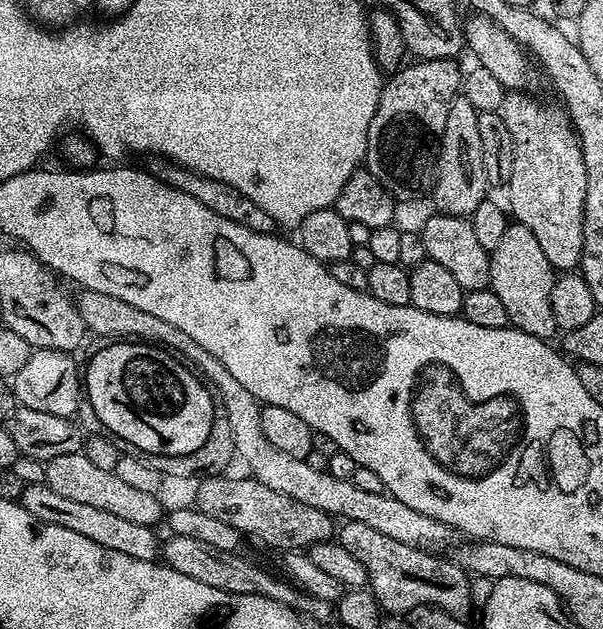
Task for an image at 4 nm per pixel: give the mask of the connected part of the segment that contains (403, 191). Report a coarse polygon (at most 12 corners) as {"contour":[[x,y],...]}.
{"contour":[[456,59],[384,84],[366,170],[397,201],[427,196],[462,91]]}

